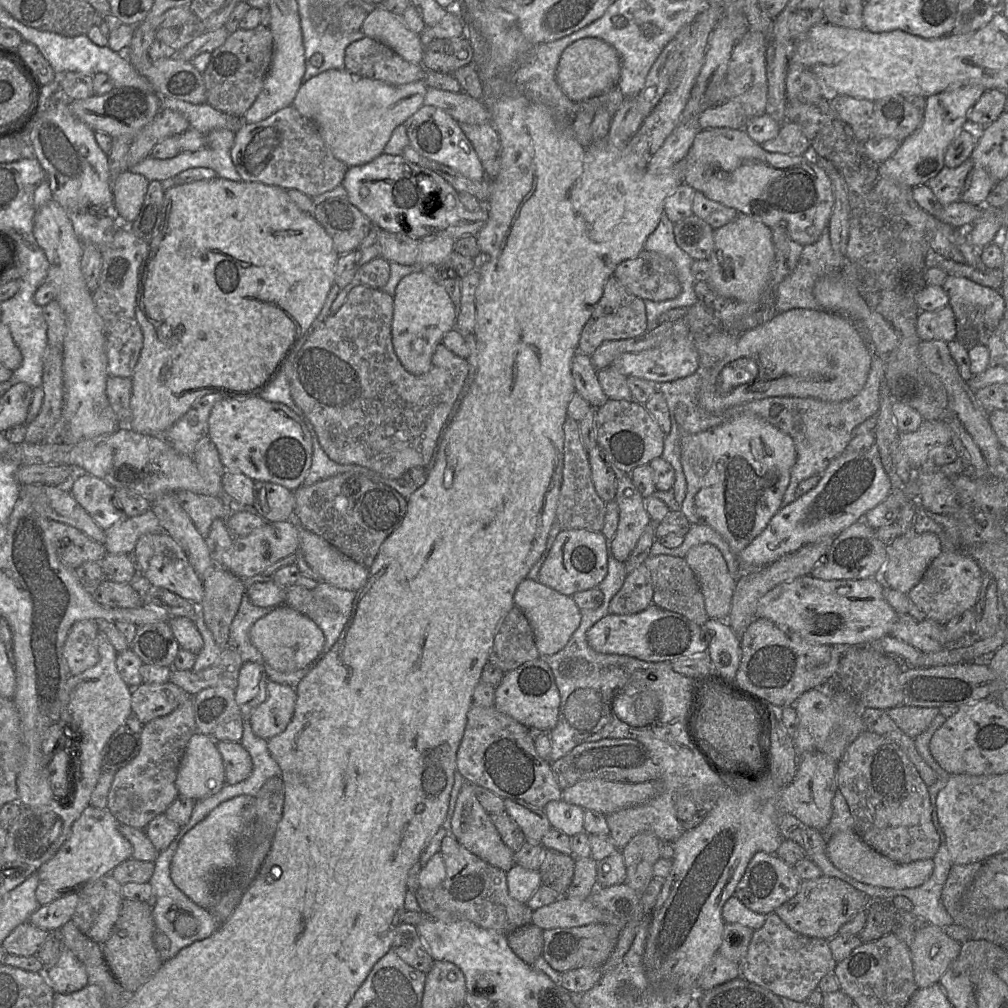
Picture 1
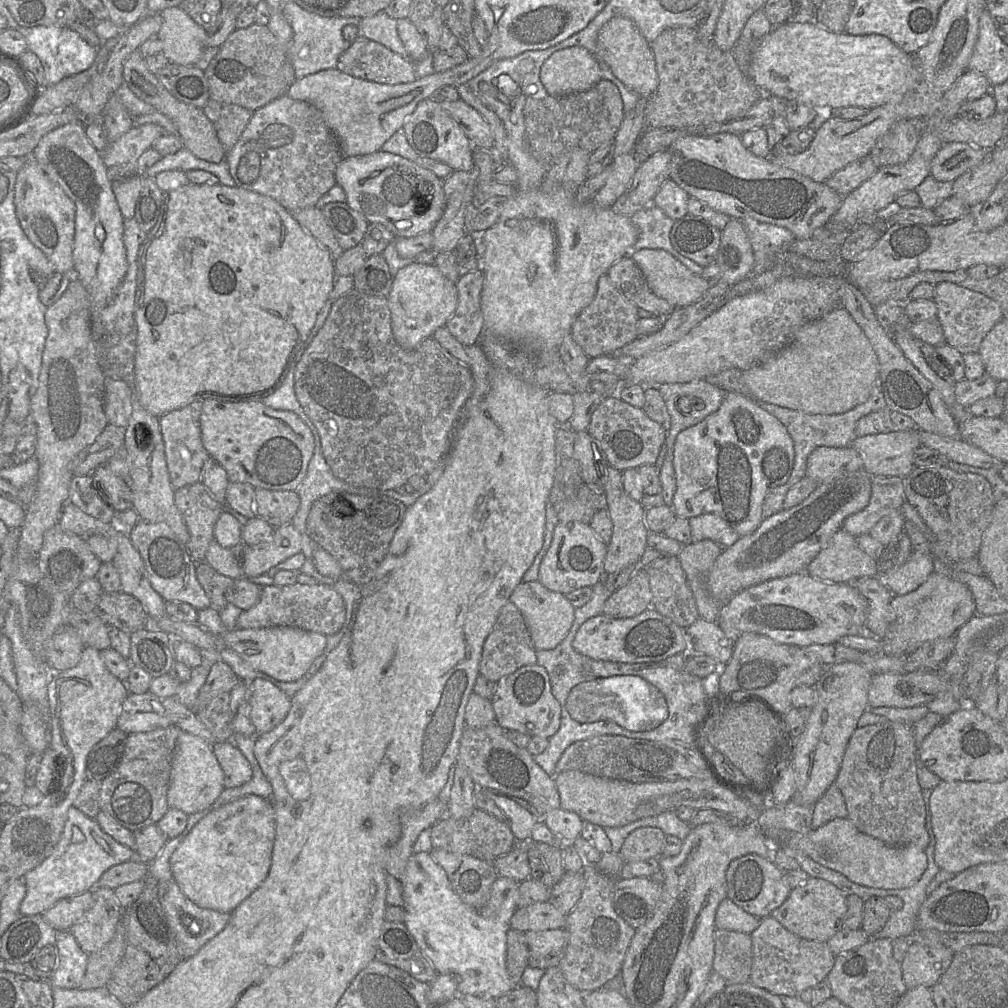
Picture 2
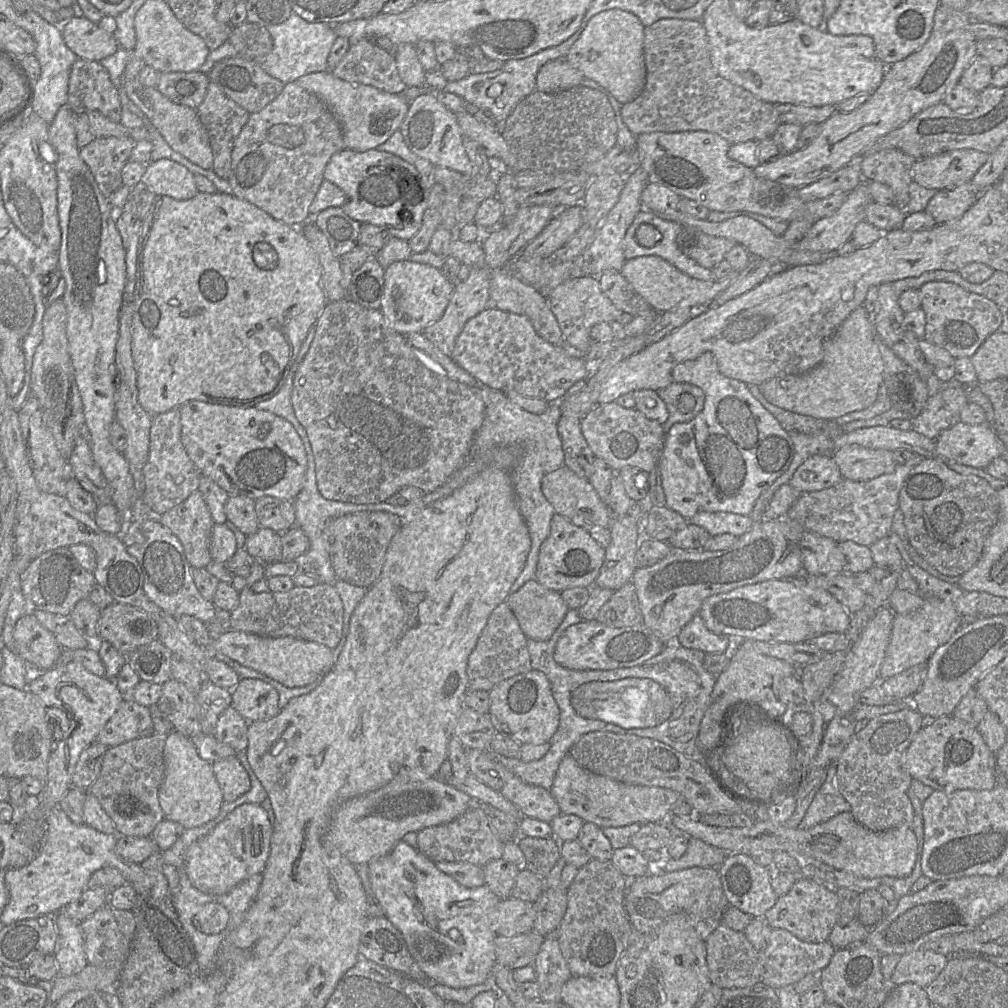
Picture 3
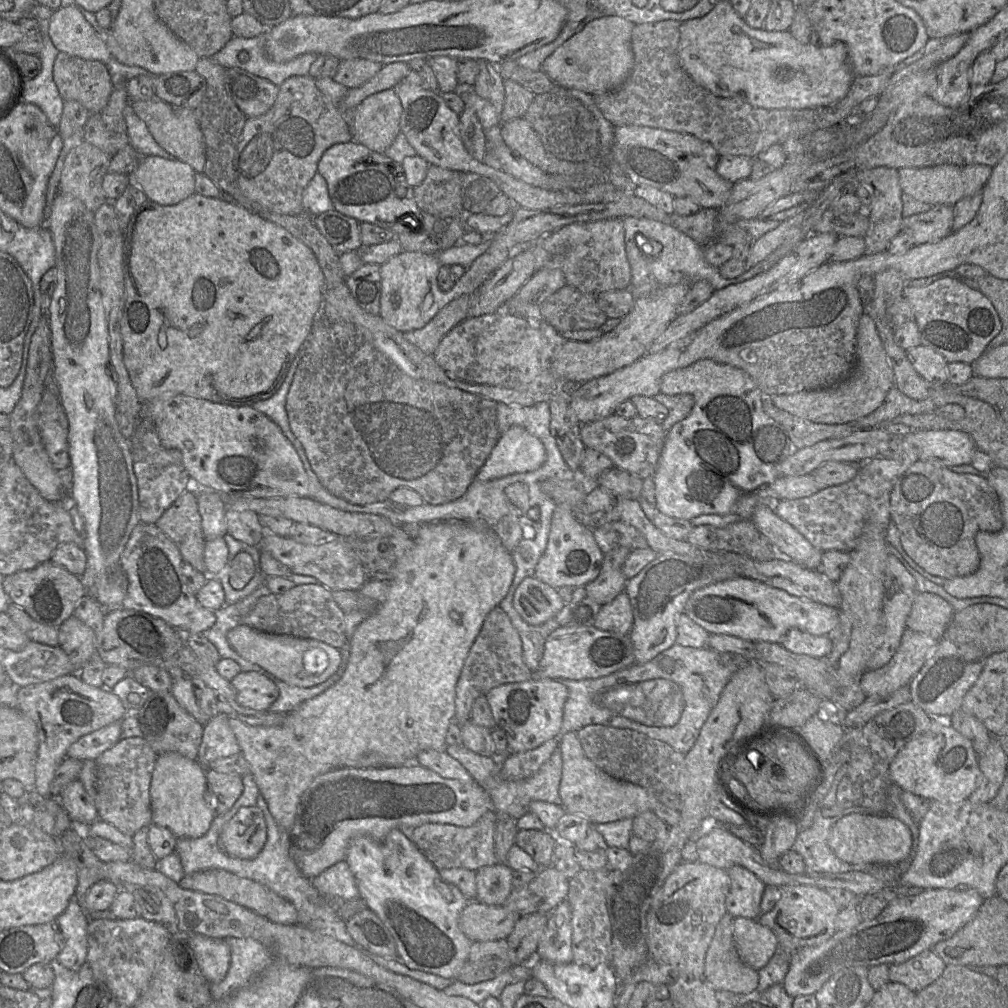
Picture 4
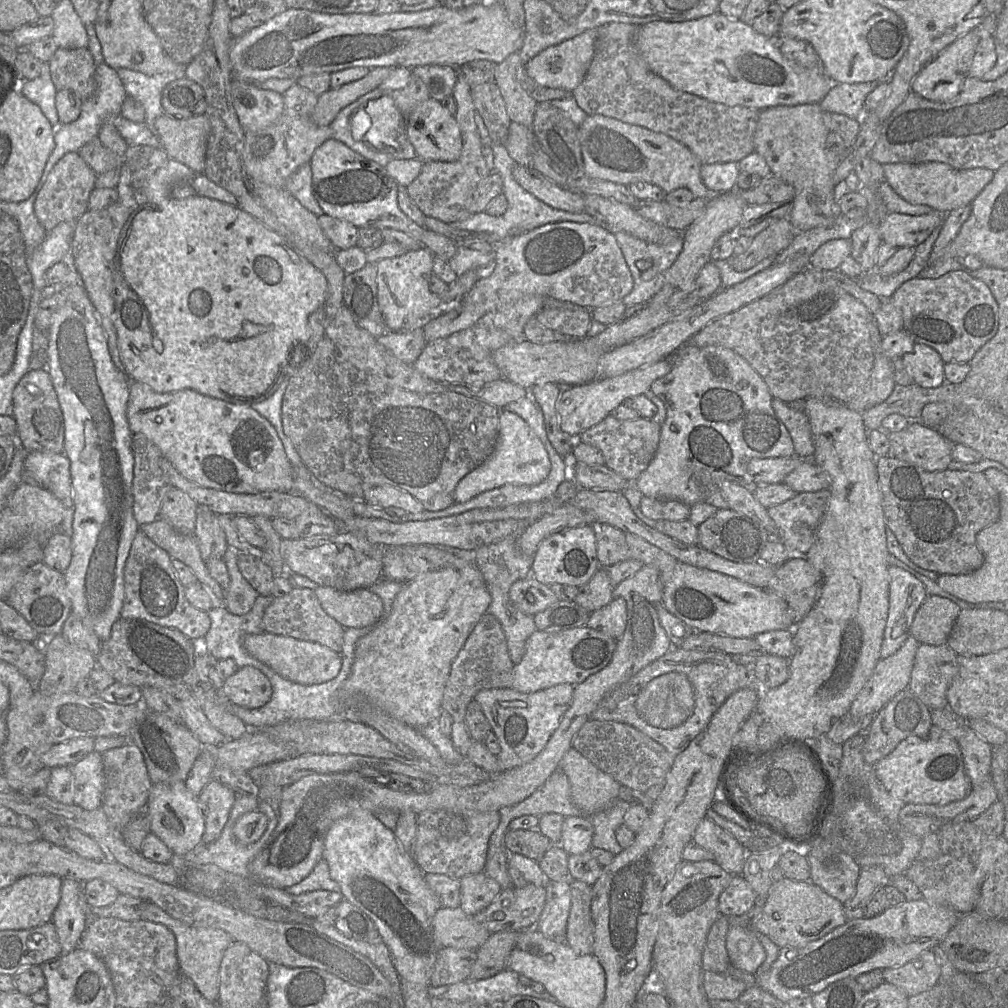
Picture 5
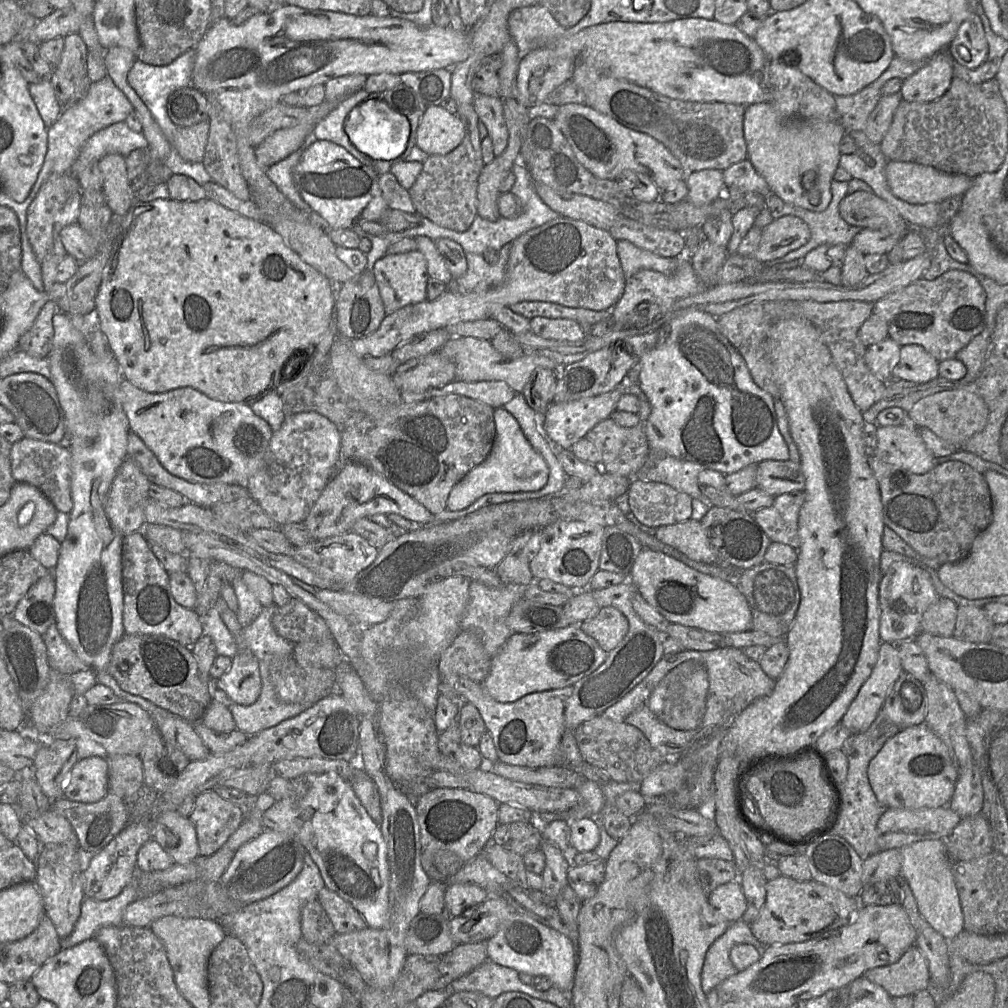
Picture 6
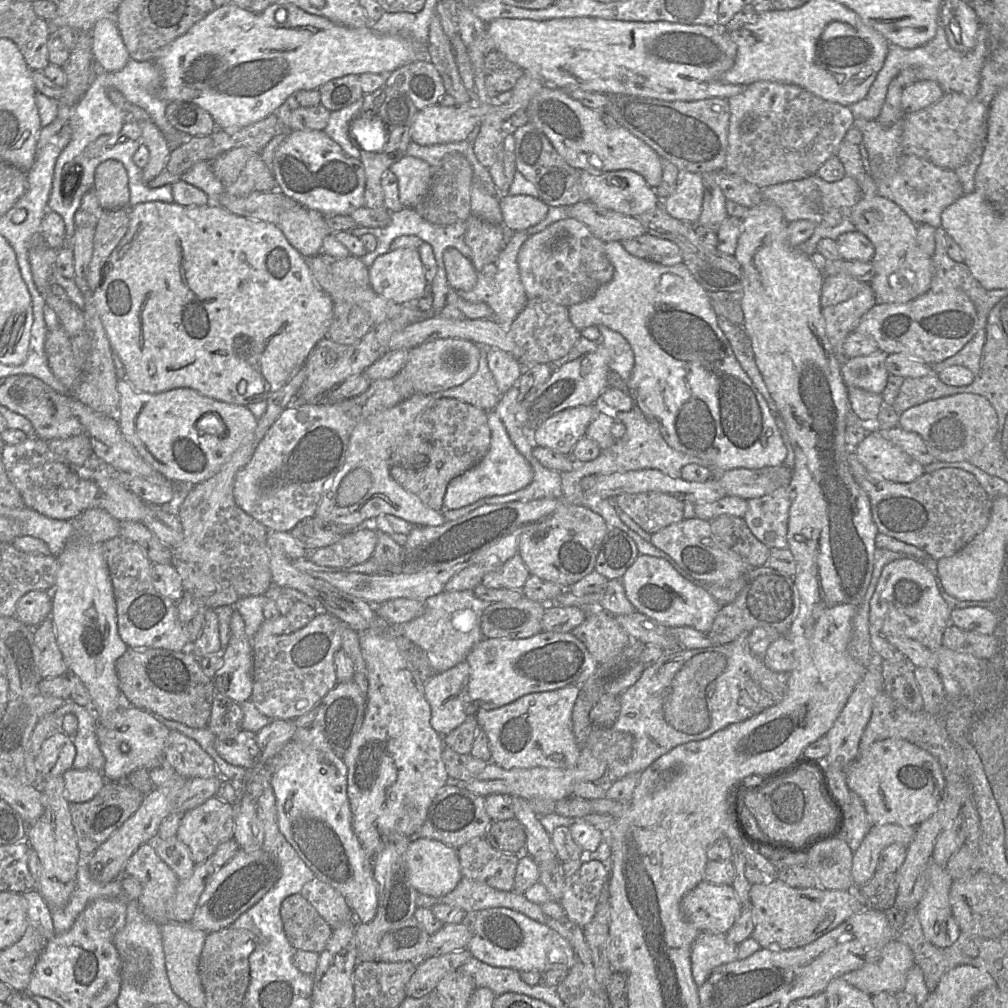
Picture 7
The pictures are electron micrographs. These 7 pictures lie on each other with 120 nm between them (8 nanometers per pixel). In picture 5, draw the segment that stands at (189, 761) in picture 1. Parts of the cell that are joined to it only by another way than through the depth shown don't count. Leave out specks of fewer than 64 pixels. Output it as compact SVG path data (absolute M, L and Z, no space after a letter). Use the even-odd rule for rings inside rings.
M184 782L152 785L147 802L147 812L151 833L156 835L176 858L189 857L202 844L205 821L198 804L198 796L194 796L185 787Z

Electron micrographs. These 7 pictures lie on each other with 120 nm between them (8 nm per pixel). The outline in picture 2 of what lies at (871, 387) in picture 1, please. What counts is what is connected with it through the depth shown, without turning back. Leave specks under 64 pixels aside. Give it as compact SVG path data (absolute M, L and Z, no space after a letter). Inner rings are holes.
M880 376L875 380L869 398L853 409L842 414L810 414L800 410L793 410L767 402L758 402L761 408L774 416L787 429L794 445L794 463L788 481L772 489L765 497L762 506L763 518L783 510L783 502L789 489L798 481L806 477L807 459L810 453L817 447L847 447L851 446L856 438L855 427L857 422L872 412L881 411L886 408L886 401L882 390Z

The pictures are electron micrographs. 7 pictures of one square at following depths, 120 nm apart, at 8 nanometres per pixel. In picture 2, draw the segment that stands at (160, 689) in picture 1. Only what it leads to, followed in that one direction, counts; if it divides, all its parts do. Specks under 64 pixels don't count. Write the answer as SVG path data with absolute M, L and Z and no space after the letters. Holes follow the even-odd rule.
M149 691L141 694L128 693L121 706L116 722L116 727L128 735L136 732L147 732L171 725L180 728L182 732L199 736L211 744L216 743L211 732L197 718L196 714L181 703L175 696L163 698Z

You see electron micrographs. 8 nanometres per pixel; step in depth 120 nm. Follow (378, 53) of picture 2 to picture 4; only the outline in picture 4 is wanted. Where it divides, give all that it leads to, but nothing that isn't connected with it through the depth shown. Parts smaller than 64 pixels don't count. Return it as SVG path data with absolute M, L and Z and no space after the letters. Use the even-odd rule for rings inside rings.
M365 59L343 60L333 79L348 89L358 88L374 77L383 66Z

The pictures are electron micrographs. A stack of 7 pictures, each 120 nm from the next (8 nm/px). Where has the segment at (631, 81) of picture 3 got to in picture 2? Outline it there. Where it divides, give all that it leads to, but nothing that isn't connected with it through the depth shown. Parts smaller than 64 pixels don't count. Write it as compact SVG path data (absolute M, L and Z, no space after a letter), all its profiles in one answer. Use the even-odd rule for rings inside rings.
M620 16L610 19L600 29L596 46L601 61L627 88L636 92L639 95L639 98L648 98L655 92L658 86L658 75L655 68L654 55L650 44L632 20Z

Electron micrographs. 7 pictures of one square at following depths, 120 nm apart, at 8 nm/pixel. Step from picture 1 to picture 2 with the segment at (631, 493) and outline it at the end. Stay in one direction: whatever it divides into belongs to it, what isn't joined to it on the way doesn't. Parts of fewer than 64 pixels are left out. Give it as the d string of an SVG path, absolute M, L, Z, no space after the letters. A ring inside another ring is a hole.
M609 466L604 476L605 509L613 524L613 532L607 543L607 552L604 559L605 575L612 574L623 567L639 564L647 546L647 537L650 533L644 521L644 507L635 501L624 490L622 472Z

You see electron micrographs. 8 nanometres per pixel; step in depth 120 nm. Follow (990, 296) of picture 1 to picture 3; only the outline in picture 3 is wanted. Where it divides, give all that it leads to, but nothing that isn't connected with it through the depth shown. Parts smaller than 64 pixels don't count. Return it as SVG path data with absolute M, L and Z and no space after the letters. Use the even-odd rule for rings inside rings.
M928 282L919 288L919 292L920 308L926 315L924 339L944 348L955 359L971 358L983 342L1002 324L1001 311L993 301L953 282Z

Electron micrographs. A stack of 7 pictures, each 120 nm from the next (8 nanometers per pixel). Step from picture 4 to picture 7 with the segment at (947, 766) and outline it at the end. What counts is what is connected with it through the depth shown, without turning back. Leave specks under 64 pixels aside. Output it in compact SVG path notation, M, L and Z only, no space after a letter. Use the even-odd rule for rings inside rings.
M903 739L876 741L862 750L846 768L846 781L851 793L857 794L863 802L872 825L917 827L936 812L945 789L945 778L937 759L928 751Z

